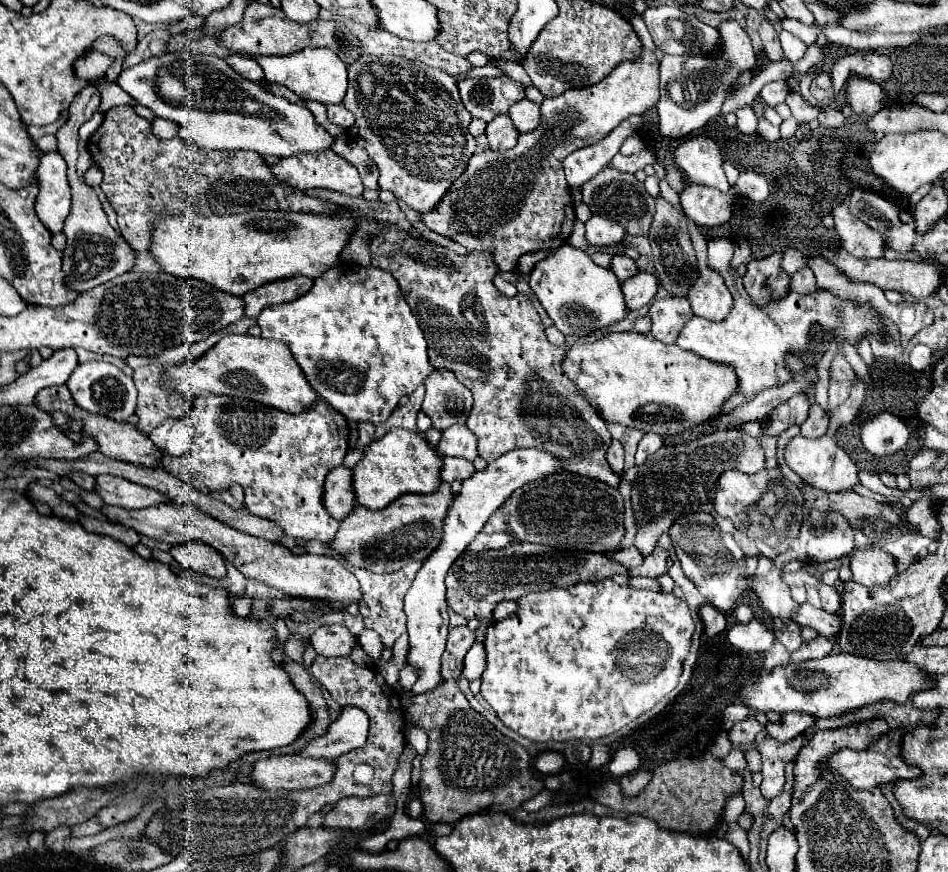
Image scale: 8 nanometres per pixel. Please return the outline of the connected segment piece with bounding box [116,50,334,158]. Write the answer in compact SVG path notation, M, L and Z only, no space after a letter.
M186 50L182 54L164 54L160 58L152 56L150 60L140 62L132 68L124 68L116 84L132 98L136 98L142 106L150 108L156 116L176 122L180 126L182 138L206 150L254 150L262 156L286 158L310 152L324 152L334 144L334 136L316 122L314 114L306 106L292 104L284 98L264 92L258 82L244 80L222 58L216 56L190 54Z

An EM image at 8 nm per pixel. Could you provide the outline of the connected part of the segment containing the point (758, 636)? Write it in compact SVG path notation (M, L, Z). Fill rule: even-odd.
M752 620L750 624L736 624L728 630L728 642L740 650L752 650L752 652L766 652L774 646L774 632L762 630L760 620Z

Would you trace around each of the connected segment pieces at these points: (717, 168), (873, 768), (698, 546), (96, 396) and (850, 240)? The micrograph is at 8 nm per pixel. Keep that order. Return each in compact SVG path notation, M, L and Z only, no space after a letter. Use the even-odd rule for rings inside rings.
M694 136L674 150L674 162L688 174L688 180L718 190L728 190L730 184L722 170L722 156L714 140Z
M844 748L834 756L830 756L826 762L822 762L820 766L842 774L842 778L848 780L850 786L856 790L874 788L878 784L890 784L900 778L920 776L920 770L906 766L906 762L900 756L888 758L886 754L872 750L856 752Z
M704 512L678 518L670 528L670 538L684 574L696 584L706 602L710 602L720 612L732 612L748 586L748 580L742 574L742 570L746 568L746 554L740 550L734 538L720 532L714 516Z
M96 360L78 364L76 370L72 372L70 380L66 382L66 386L72 392L74 402L88 412L100 412L100 414L104 414L112 420L118 420L118 422L126 422L134 414L134 408L136 408L134 382L120 368L116 368L112 364L96 362Z
M846 202L838 204L830 214L834 218L834 230L846 252L854 258L882 258L882 236L858 220L850 208L846 208Z

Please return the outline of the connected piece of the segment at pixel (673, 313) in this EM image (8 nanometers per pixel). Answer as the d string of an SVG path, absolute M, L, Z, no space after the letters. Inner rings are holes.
M666 298L650 304L648 318L652 320L650 336L664 344L674 344L684 324L692 318L692 308L686 298Z

